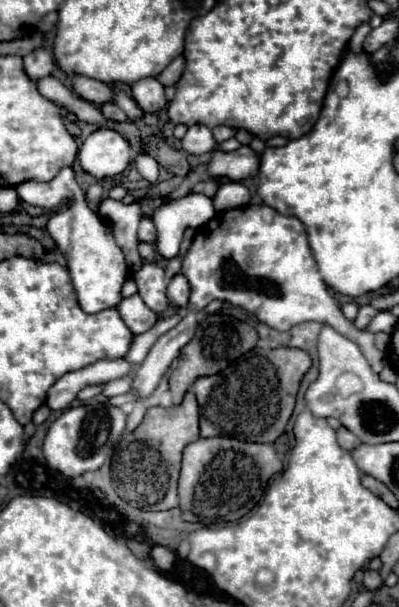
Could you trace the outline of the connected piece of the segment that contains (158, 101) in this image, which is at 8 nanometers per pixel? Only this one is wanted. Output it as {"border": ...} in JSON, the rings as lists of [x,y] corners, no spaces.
{"border":[[[154,77],[136,81],[132,85],[132,95],[134,95],[136,103],[142,107],[142,111],[144,113],[150,113],[150,115],[160,113],[168,105],[164,85],[158,79],[154,79]]]}

